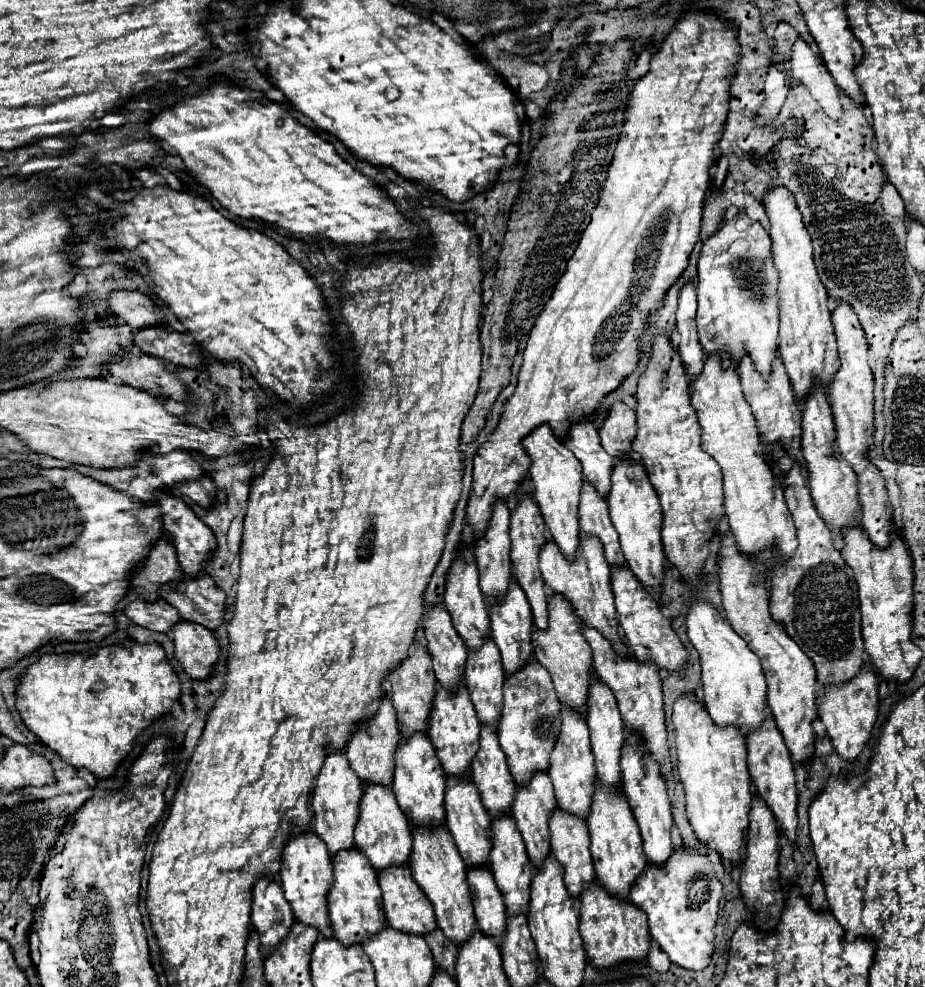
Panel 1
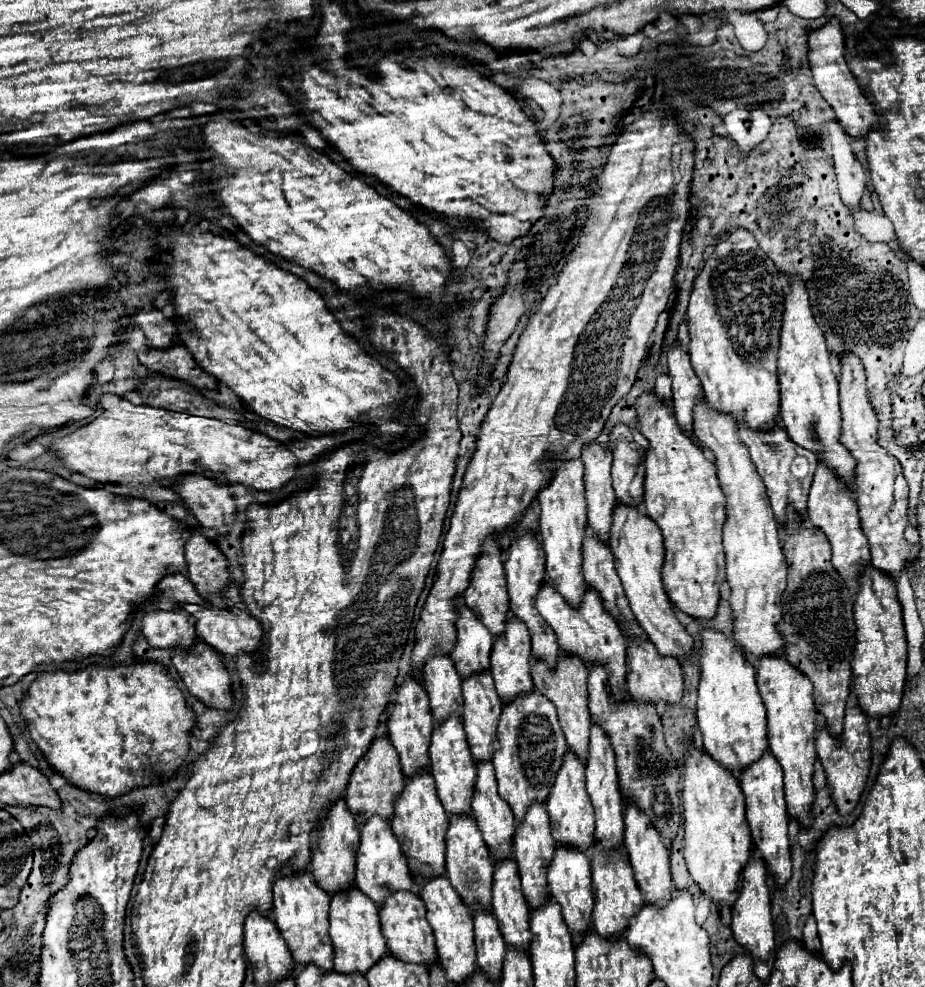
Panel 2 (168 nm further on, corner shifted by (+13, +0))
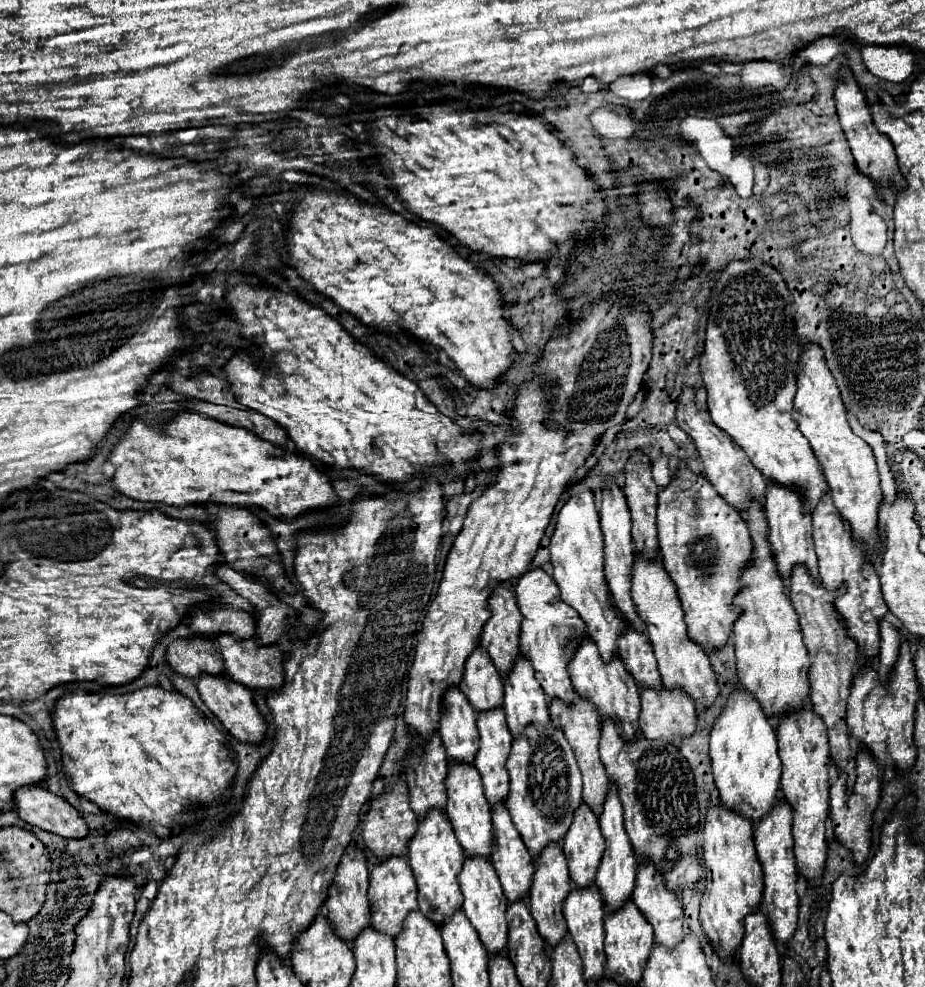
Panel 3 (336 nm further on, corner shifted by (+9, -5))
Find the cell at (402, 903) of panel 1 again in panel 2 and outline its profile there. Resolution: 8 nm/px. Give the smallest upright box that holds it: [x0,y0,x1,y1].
[378,890,436,966]

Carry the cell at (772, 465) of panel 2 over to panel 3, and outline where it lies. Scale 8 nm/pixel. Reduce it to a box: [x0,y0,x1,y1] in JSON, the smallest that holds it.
[766,481,818,581]

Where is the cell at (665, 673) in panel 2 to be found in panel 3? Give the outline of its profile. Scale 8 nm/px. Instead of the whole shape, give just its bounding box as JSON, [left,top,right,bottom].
[640,689,696,743]

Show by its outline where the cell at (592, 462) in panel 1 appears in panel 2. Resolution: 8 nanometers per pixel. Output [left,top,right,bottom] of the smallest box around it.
[580,442,616,542]

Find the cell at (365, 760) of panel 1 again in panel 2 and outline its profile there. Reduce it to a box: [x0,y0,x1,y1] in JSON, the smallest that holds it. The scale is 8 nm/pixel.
[346,736,404,824]

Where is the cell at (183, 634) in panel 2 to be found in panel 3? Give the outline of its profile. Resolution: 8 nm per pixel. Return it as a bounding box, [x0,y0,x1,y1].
[166,637,226,679]

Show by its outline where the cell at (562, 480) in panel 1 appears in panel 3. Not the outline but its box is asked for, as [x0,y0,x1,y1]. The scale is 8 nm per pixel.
[550,489,626,663]

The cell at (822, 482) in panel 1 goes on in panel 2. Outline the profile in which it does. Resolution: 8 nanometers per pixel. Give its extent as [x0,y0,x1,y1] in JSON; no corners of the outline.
[808,460,870,578]

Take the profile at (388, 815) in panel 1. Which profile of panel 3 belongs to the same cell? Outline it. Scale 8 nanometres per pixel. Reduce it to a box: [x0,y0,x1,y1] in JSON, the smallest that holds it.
[368,857,418,937]

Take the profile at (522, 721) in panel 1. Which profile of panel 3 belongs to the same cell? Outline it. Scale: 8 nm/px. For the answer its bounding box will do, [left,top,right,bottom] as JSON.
[506,727,582,859]

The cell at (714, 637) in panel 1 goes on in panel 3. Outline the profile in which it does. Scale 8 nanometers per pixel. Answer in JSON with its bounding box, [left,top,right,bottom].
[710,689,782,823]

